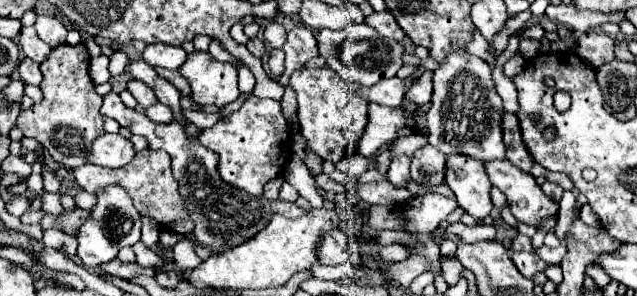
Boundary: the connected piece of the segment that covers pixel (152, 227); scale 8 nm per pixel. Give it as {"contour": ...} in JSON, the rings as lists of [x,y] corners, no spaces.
{"contour":[[[142,216],[142,242],[148,246],[148,248],[156,248],[158,244],[158,232],[160,228],[154,224],[154,220],[150,220],[148,216]]]}

